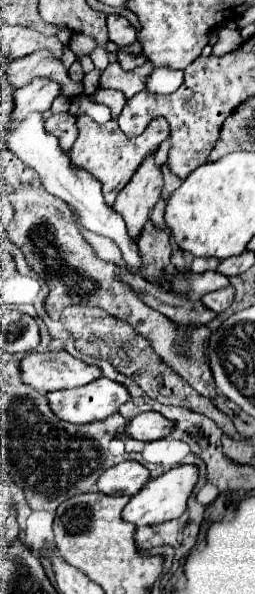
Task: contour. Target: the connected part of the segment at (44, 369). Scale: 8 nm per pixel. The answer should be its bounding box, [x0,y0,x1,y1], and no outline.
[20,351,100,393]

